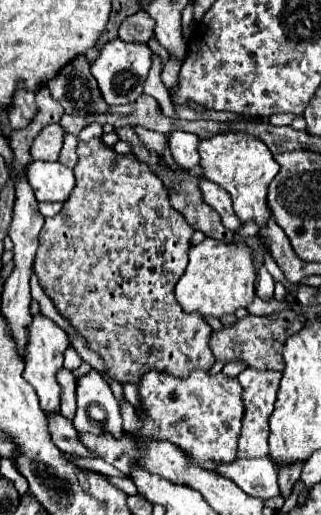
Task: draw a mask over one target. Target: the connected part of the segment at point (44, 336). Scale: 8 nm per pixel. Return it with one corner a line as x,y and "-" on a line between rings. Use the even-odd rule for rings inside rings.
42,313
32,315
32,323
26,327
26,331
28,331
28,343
24,347
24,361
26,361
24,379
36,389
38,399
40,399
40,405
42,405
42,409
46,413
58,411
58,405
60,405
60,389
58,389
58,381
56,381
54,373
62,367
64,349
70,345
70,341
68,341
66,333
52,319
48,319

